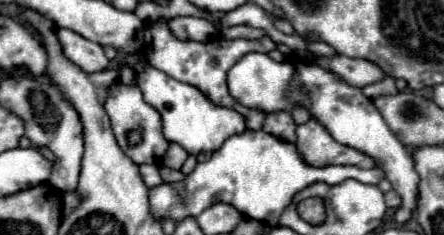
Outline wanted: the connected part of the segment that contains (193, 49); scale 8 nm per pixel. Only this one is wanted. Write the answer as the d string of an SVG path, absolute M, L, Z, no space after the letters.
M158 20L158 22L148 24L148 30L144 32L144 42L146 42L144 56L146 56L148 64L162 70L164 74L168 74L174 80L180 80L180 82L186 82L186 84L200 88L214 104L224 104L226 108L240 112L246 118L248 128L262 128L266 114L262 110L246 108L236 98L232 98L228 92L228 86L226 86L226 74L244 54L274 50L278 46L274 40L270 40L268 36L264 36L260 40L224 40L224 38L218 38L218 46L216 46L216 40L202 42L202 44L200 42L182 42L182 40L176 40L172 36L172 32L168 32L166 20Z

